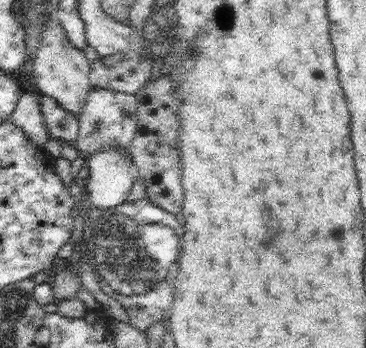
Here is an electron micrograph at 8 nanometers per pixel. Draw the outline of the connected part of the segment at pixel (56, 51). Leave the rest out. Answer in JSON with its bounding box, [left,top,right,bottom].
[32,17,93,116]

